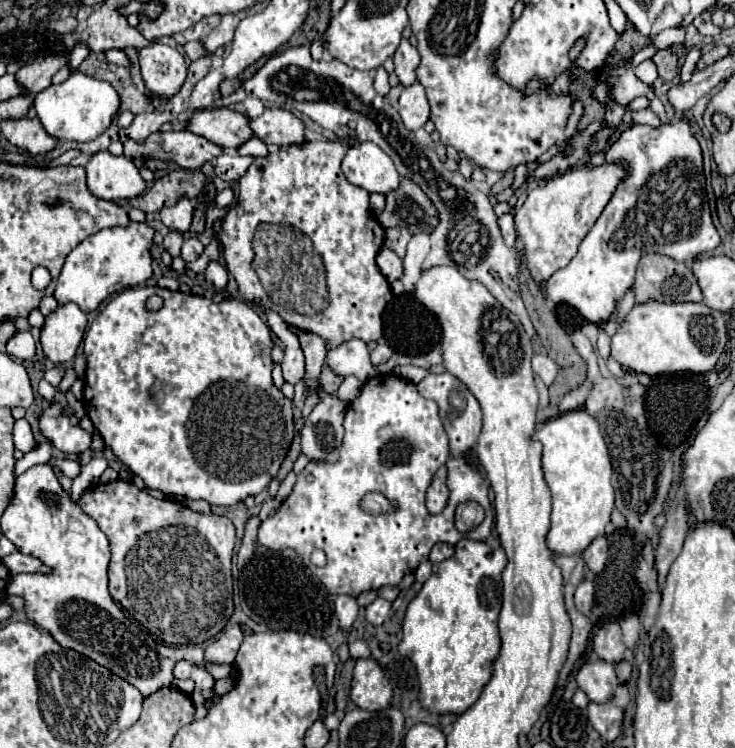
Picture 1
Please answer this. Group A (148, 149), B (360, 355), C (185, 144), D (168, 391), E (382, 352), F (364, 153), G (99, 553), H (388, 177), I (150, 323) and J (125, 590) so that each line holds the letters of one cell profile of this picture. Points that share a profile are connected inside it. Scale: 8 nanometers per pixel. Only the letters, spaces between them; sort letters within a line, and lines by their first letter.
A C
B
D I
E
F H
G
J

